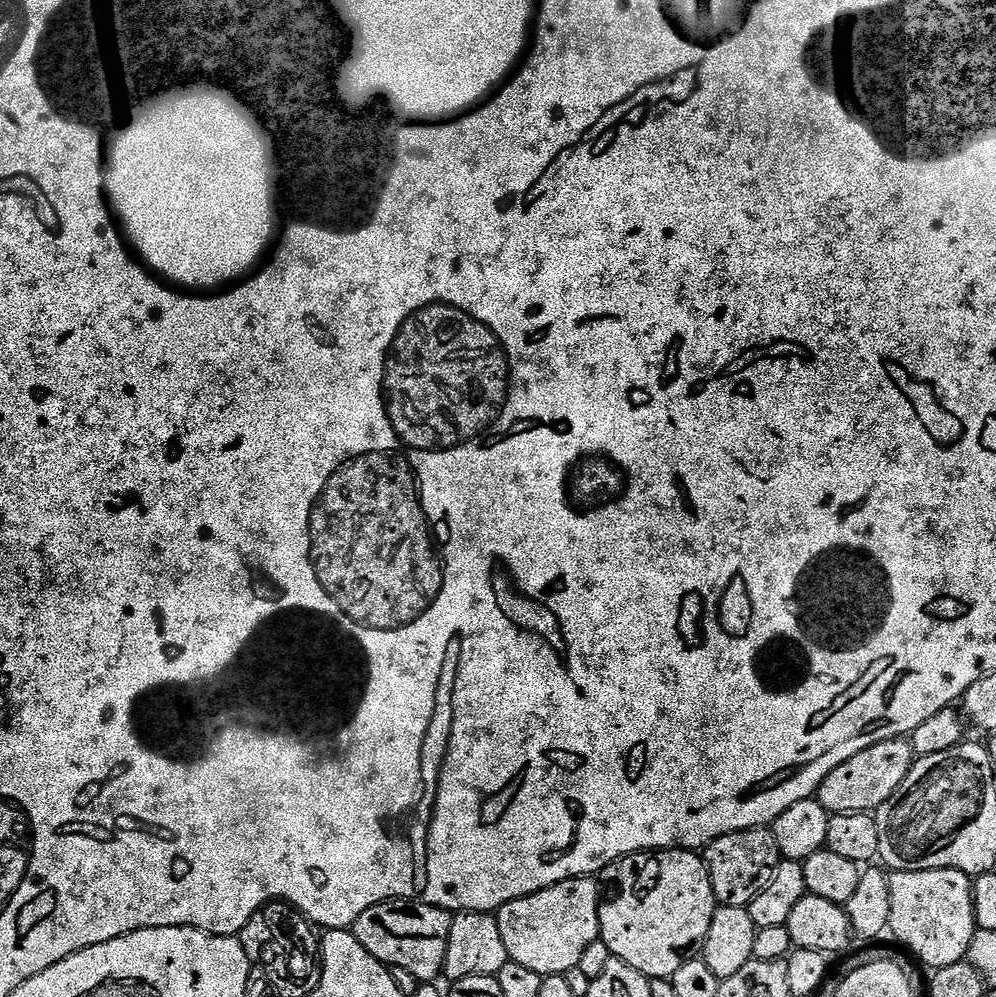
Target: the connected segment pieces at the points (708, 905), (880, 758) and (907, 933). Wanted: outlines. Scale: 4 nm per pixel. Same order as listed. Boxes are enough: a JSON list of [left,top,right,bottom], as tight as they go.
[[600,848,718,980],[818,738,914,814],[890,868,976,970]]

